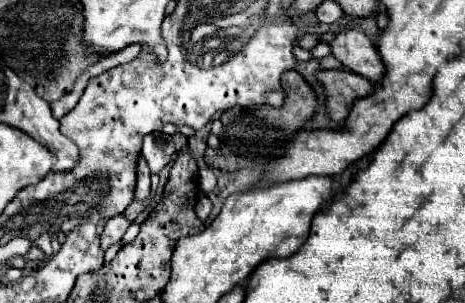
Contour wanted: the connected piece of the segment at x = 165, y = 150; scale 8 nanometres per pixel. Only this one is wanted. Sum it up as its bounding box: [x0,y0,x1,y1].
[142,132,174,174]

